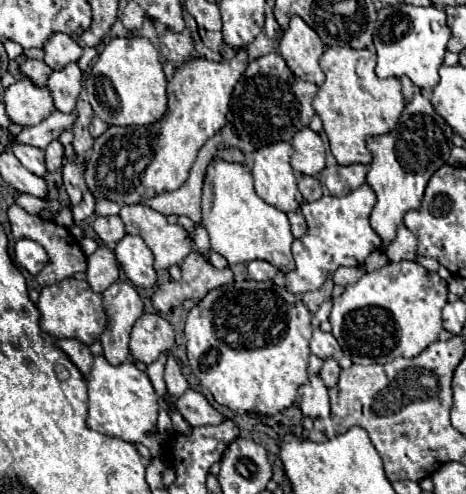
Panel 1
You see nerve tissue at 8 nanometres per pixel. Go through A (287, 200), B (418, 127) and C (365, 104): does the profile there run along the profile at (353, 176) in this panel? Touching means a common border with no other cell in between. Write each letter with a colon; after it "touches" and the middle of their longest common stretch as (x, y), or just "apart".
A: apart
B: touches (366, 174)
C: touches (353, 164)

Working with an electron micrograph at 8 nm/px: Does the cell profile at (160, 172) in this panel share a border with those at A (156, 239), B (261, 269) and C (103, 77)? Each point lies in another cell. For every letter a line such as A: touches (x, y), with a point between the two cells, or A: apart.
A: touches (131, 204)
B: apart
C: touches (152, 122)

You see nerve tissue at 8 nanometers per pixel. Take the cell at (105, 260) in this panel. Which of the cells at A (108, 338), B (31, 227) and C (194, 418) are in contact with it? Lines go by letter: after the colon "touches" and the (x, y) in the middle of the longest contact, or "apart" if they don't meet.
A: touches (109, 286)
B: touches (86, 263)
C: apart

